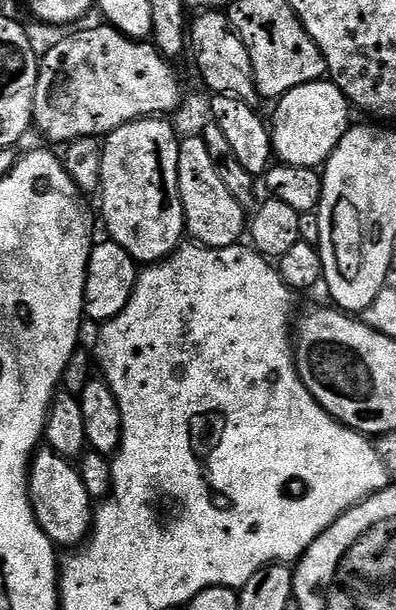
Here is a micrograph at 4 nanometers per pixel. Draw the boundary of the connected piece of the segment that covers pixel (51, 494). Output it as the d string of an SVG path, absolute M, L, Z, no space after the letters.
M48 449L38 450L29 465L29 500L43 533L58 548L73 549L85 542L93 526L95 503L70 460Z

